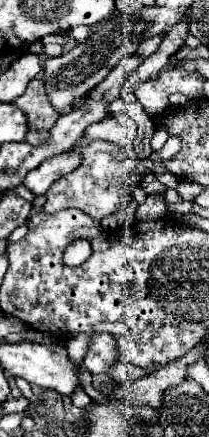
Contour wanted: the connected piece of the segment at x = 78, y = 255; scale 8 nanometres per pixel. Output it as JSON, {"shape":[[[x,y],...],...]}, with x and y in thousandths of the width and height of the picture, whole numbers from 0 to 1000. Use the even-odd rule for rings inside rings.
{"shape":[[[364,551],[354,561],[325,561],[325,574],[306,574],[306,602],[316,606],[392,606],[440,579],[431,565],[440,565],[431,551]]]}

